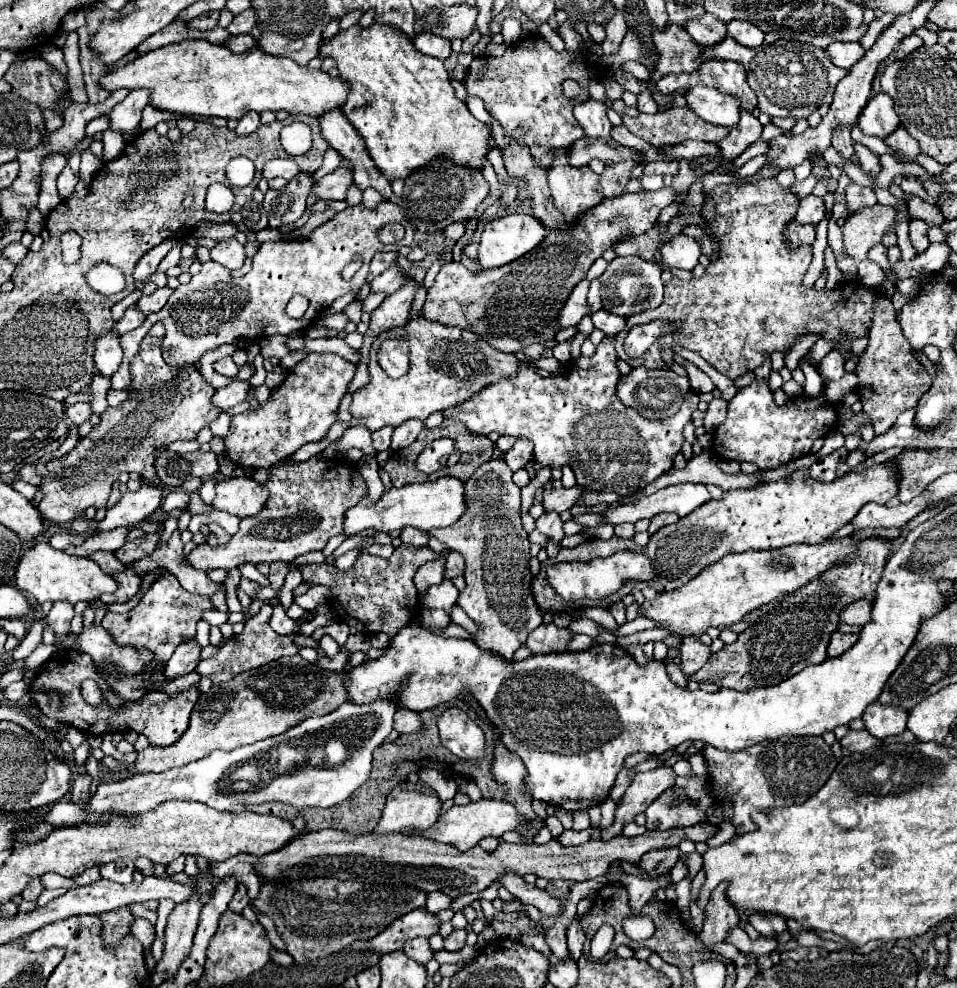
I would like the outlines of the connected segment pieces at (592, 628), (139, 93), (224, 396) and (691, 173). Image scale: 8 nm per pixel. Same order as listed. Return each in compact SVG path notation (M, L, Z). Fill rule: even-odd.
M586 618L572 620L568 628L571 629L574 634L587 634L593 639L596 639L601 630L598 623Z
M135 89L131 91L111 113L111 129L115 131L135 131L141 121L141 111L149 103L149 91L145 89Z
M233 379L227 387L221 387L221 389L215 393L215 397L213 397L213 405L221 407L223 411L229 409L229 407L235 407L235 405L239 405L239 403L245 401L249 389L251 389L249 381Z
M681 161L679 165L681 165L681 167L679 167L679 173L673 177L671 187L677 191L677 195L687 195L689 187L697 181L697 173L695 173L695 169L691 169L689 163L685 163L685 161Z

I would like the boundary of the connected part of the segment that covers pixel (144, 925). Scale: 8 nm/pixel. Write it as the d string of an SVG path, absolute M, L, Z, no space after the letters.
M135 917L133 927L131 927L131 933L143 943L145 951L151 949L151 945L153 945L153 937L155 937L155 929L153 929L153 925L151 925L147 919L143 919L143 917Z

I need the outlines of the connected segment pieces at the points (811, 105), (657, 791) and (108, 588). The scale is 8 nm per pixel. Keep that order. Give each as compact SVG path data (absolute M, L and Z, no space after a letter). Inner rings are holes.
M727 35L717 47L703 49L705 59L727 59L741 63L749 75L749 85L753 87L761 113L773 117L795 117L807 119L819 105L831 103L835 85L847 75L845 69L835 67L829 63L829 57L821 47L813 47L809 43L793 43L793 41L775 41L771 45L763 43L761 47L749 49L739 45L731 35Z
M657 767L653 771L647 773L637 773L633 783L629 785L629 789L623 795L623 801L619 803L617 811L615 811L615 823L607 829L603 829L603 837L605 841L617 837L621 833L621 827L629 821L633 821L633 817L637 813L643 813L649 803L653 803L653 799L657 795L661 795L661 791L665 791L667 787L675 785L675 773L671 767Z
M37 543L35 547L27 549L27 553L23 555L17 573L15 573L15 585L19 591L29 593L31 597L35 597L39 603L45 601L69 601L69 603L77 603L77 601L93 601L103 593L115 593L117 591L117 583L111 575L103 573L99 569L99 565L89 559L89 557L71 557L63 551L53 549L49 543Z

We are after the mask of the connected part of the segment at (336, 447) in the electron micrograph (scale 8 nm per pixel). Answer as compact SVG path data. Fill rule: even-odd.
M361 425L347 429L345 435L341 439L337 439L335 443L331 443L321 455L327 457L327 459L333 459L339 453L347 453L351 447L361 449L365 455L373 455L373 457L377 455L375 447L371 445L371 433L367 431L367 427L361 427Z

